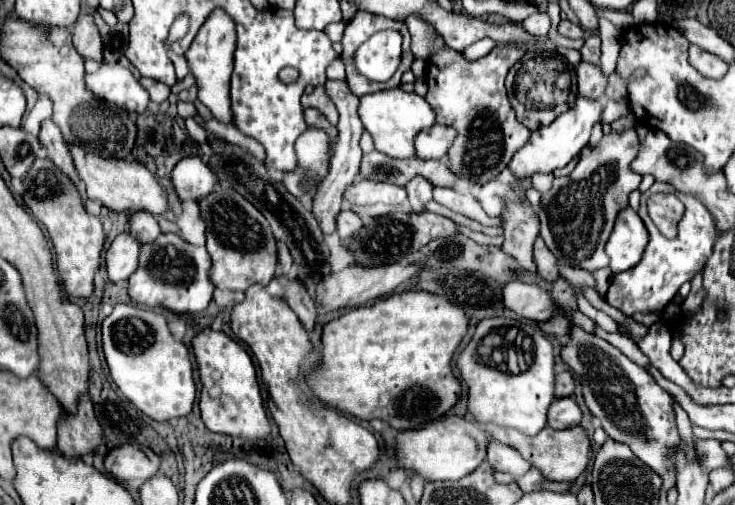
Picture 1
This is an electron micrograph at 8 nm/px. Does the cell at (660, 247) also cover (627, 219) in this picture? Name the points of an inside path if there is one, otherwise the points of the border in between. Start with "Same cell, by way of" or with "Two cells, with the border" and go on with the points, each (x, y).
Two cells, with the border (614, 274), (627, 271), (627, 269), (635, 266), (643, 258), (644, 250), (647, 248), (649, 232), (643, 220), (638, 216), (637, 210)

